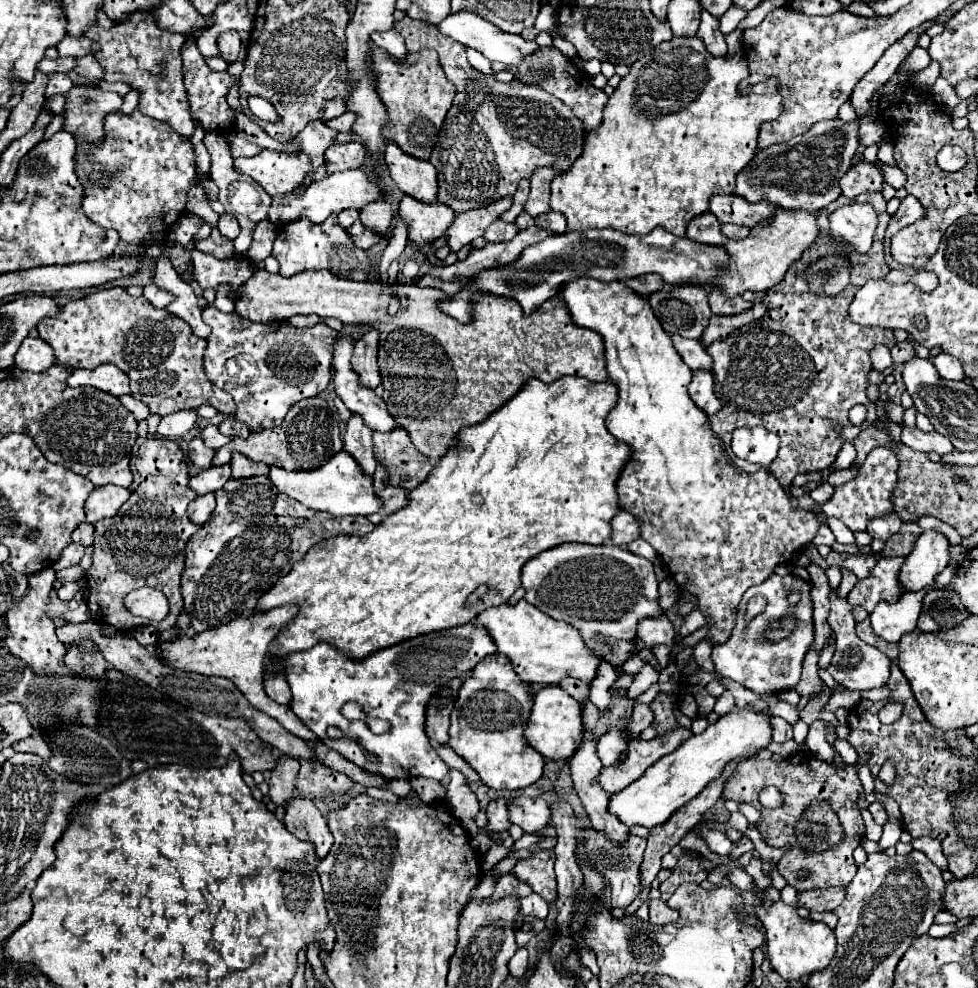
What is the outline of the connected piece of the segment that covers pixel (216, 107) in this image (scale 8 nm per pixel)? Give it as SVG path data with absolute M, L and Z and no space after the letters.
M187 39L185 45L181 47L181 57L183 57L183 77L185 77L185 89L189 95L189 105L193 111L193 117L201 121L201 125L205 129L213 129L223 133L221 129L229 129L235 123L235 113L233 109L227 105L225 95L229 91L229 87L235 83L233 77L229 73L215 73L207 67L205 57L199 53L195 39Z

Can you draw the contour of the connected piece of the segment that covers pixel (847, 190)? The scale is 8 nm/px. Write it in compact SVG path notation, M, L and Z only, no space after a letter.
M859 161L841 177L841 191L847 199L853 199L867 191L881 191L883 177L873 163Z

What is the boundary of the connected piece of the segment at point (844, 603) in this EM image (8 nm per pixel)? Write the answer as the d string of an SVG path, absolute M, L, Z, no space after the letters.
M831 591L831 611L829 611L829 625L835 631L835 655L831 659L829 665L829 673L833 675L833 679L845 687L845 689L857 689L857 691L867 691L867 689L875 689L875 687L883 687L891 675L891 659L881 653L879 649L863 643L857 633L855 633L855 621L853 621L853 605L847 599L839 599L835 597L835 593Z

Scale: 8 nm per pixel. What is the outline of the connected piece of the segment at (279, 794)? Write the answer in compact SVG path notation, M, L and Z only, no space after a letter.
M281 755L281 763L271 771L269 779L269 797L277 805L287 805L295 791L295 777L299 771L299 761Z

